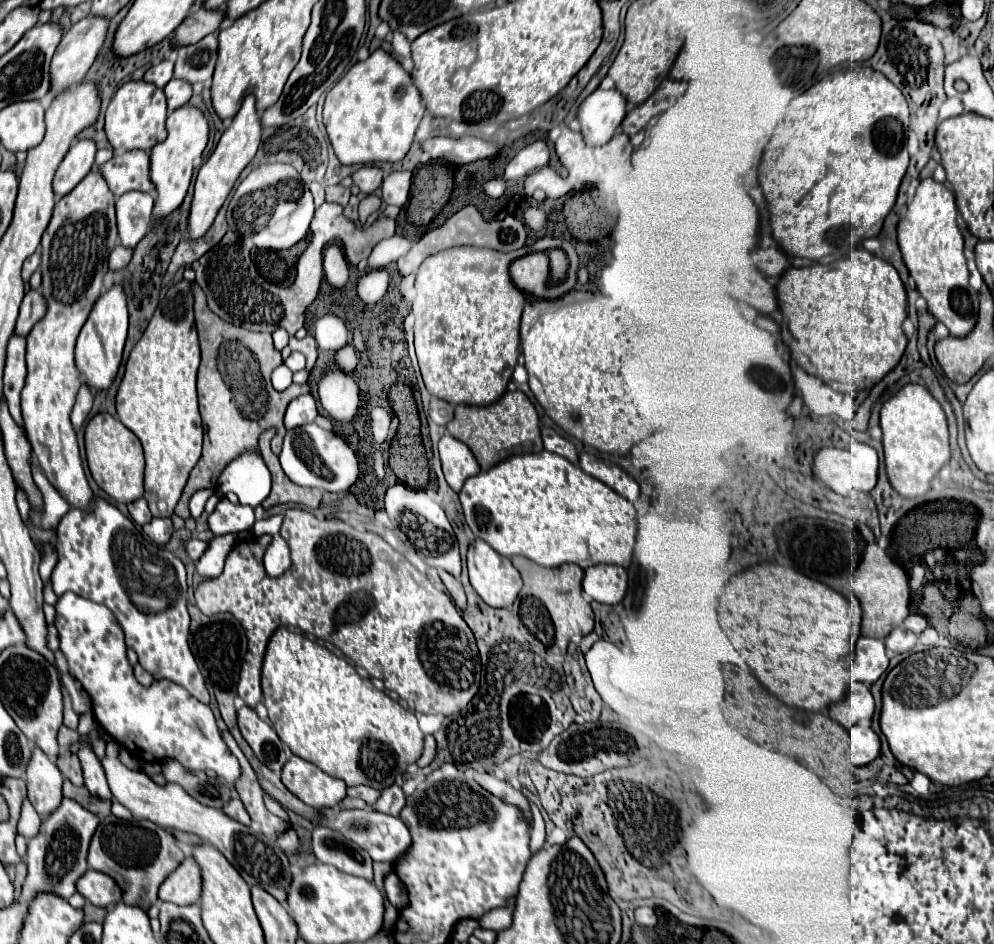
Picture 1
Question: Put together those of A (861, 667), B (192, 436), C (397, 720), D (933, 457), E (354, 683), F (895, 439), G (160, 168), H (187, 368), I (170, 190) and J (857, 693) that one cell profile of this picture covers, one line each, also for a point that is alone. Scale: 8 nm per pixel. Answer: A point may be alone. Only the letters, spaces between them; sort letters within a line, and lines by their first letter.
A
B H
C E
D F
G I
J

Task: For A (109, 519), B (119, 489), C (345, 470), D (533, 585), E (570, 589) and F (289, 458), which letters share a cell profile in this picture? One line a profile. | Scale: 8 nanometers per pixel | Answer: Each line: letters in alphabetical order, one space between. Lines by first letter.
A
B
C F
D E

